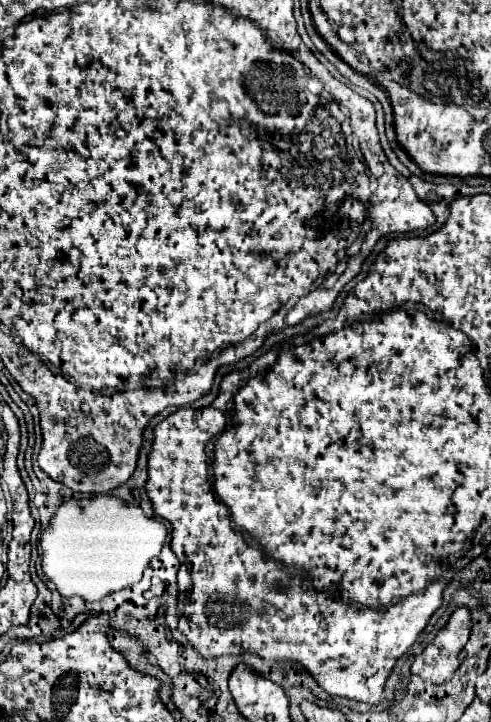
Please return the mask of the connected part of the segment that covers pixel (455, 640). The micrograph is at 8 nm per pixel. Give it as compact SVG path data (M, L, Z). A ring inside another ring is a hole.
M458 606L448 624L436 634L436 638L420 652L412 662L412 674L430 680L432 684L442 684L454 676L462 662L462 650L468 642L472 628L470 610Z

